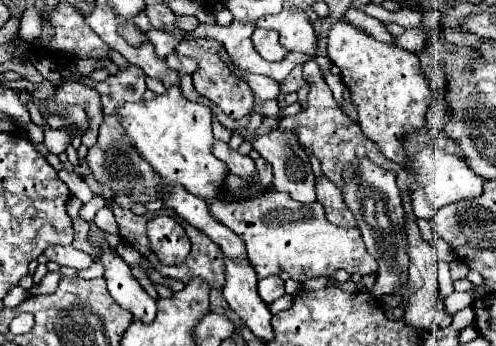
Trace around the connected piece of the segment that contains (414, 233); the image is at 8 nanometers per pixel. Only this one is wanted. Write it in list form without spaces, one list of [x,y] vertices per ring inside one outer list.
[[[412,220],[406,222],[406,236],[408,236],[408,256],[410,256],[410,278],[408,278],[408,284],[410,284],[412,292],[408,296],[408,308],[404,312],[404,322],[414,326],[414,328],[424,328],[424,330],[436,330],[436,328],[450,326],[452,314],[446,312],[444,300],[438,294],[434,248],[420,236],[418,226]]]

